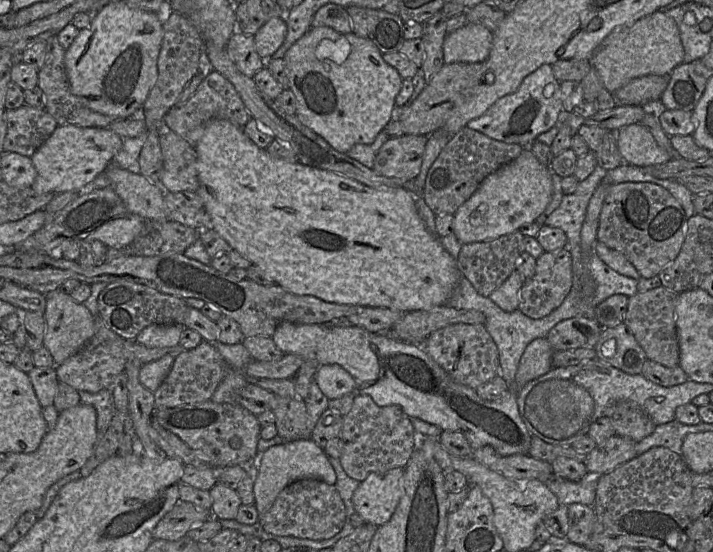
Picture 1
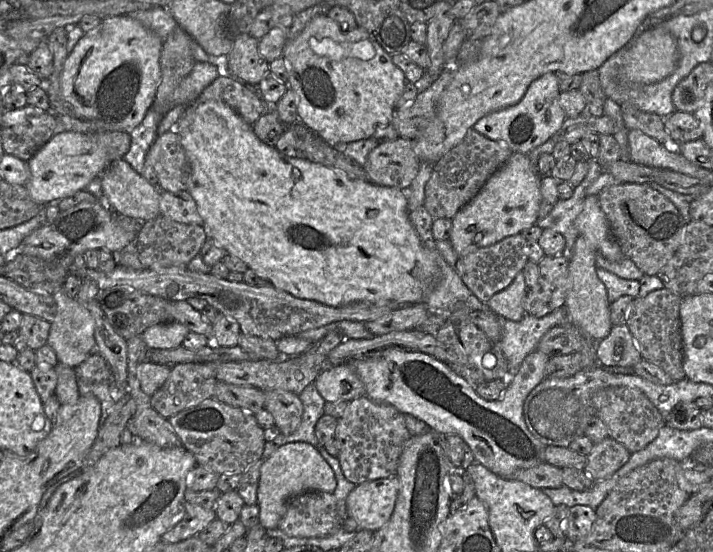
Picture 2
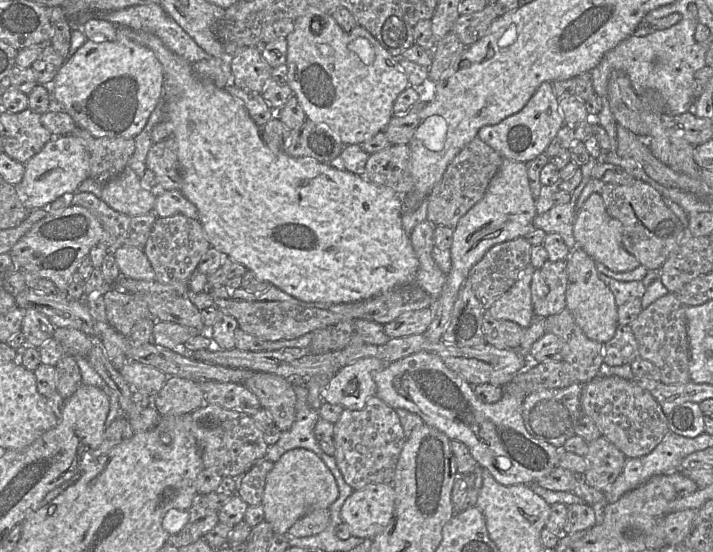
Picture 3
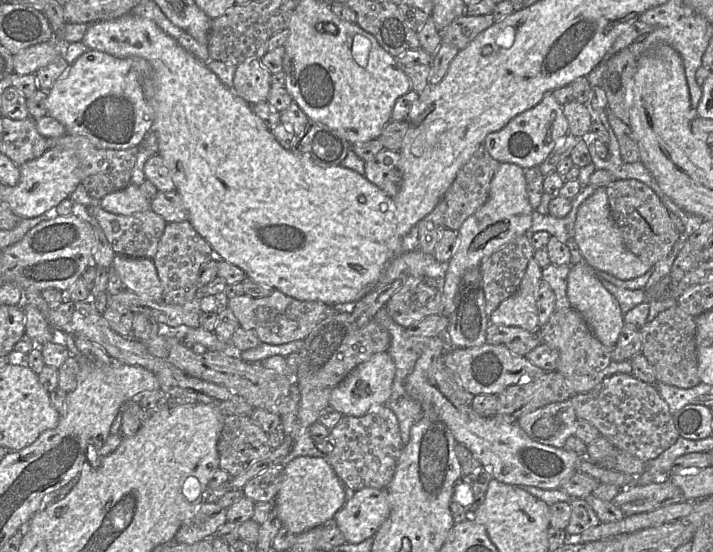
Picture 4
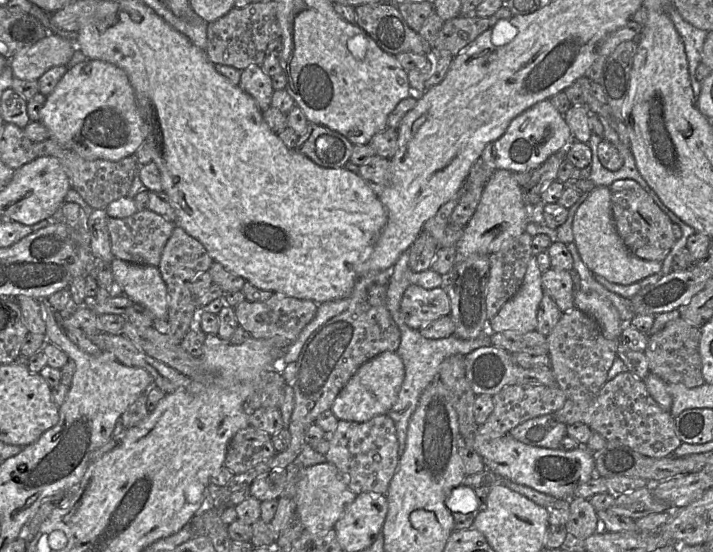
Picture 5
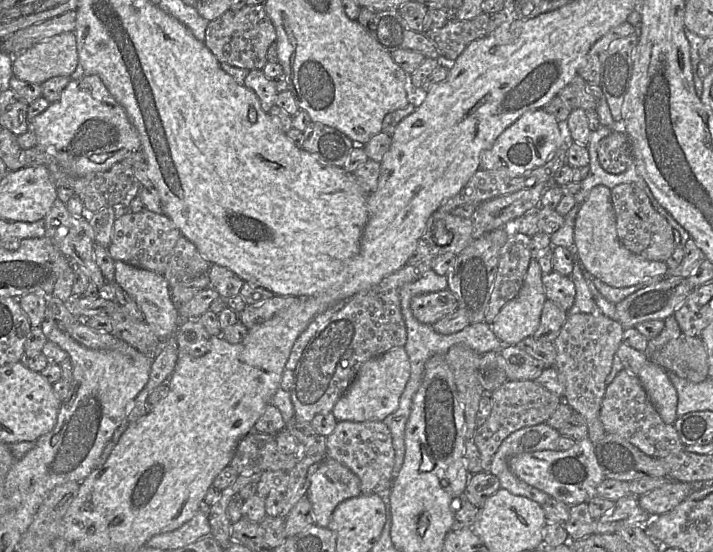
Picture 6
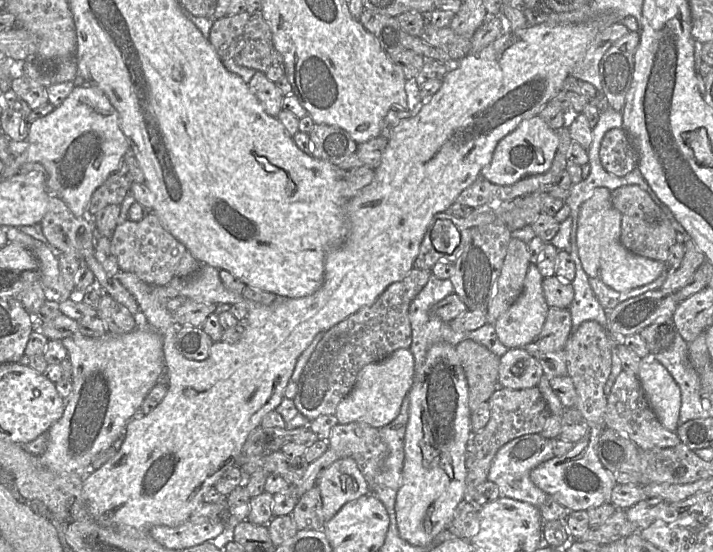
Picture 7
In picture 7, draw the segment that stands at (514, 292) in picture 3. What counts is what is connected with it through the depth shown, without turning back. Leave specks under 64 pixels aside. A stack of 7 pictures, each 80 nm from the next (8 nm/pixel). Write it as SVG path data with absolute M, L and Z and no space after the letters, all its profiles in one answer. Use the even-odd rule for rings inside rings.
M530 263L521 295L496 320L498 339L507 348L525 347L542 330L549 309L543 293L543 279L537 265Z

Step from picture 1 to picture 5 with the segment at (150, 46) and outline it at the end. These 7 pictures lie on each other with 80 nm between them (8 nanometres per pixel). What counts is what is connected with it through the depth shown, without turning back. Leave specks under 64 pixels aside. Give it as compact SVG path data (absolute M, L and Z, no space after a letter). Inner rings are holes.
M87 59L78 63L62 77L40 110L39 121L48 129L50 138L64 149L88 161L119 161L134 155L146 142L146 129L134 89L124 70L103 60Z

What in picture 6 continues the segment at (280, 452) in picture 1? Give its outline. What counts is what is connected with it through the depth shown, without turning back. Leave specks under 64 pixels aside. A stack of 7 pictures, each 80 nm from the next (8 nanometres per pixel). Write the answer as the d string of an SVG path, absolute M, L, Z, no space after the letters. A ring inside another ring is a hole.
M326 457L320 467L311 475L306 497L314 514L314 524L326 528L335 508L343 501L361 495L359 478L346 466Z

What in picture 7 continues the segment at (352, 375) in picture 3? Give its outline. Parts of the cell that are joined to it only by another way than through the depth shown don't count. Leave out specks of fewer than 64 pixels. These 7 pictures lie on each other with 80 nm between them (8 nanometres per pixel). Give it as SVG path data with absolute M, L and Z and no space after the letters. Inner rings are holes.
M398 349L384 360L364 366L351 392L338 404L335 416L339 424L366 423L381 429L398 415L403 399L409 393L415 376L414 357L409 349Z

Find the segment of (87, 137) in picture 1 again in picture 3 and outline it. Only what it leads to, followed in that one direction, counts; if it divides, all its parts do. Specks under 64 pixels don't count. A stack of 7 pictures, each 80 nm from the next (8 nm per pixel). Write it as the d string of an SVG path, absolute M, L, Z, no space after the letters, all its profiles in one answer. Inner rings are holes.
M72 135L54 136L25 164L24 177L16 186L17 195L30 211L44 208L60 197L72 196L89 173L90 154L83 140Z

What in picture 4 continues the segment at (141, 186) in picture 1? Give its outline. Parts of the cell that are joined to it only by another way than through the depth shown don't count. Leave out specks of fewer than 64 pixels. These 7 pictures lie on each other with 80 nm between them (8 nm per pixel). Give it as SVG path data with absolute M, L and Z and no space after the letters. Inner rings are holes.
M130 183L124 189L112 192L100 200L107 212L130 216L150 209L151 200L142 193L140 186Z

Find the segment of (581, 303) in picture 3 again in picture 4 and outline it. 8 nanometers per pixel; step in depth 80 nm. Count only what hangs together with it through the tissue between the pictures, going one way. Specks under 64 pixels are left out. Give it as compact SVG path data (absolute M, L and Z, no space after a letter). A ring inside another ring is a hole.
M586 262L570 265L567 285L567 297L571 308L577 310L588 323L595 337L605 346L614 347L621 330L625 326L618 301L601 284L594 268Z

